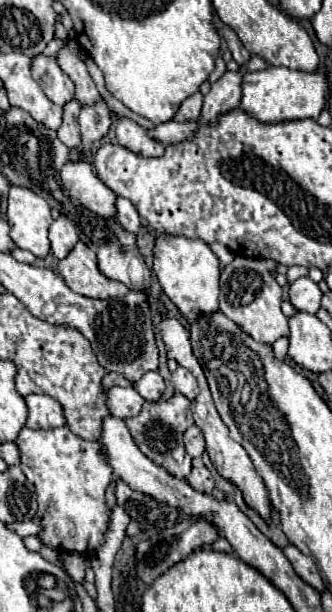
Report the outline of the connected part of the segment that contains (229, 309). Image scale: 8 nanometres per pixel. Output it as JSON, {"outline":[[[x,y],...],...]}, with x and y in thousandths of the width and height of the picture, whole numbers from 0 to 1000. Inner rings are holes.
{"outline":[[[708,420],[690,433],[672,436],[660,456],[660,508],[708,525],[738,544],[750,544],[780,560],[828,560],[840,551],[870,547],[864,518],[846,511],[852,472],[810,449],[816,430],[798,423],[762,420]]]}

